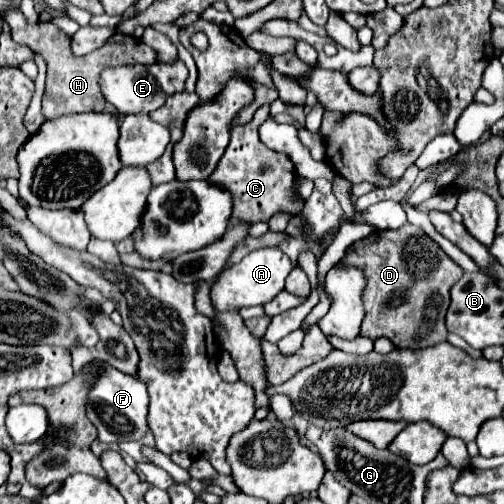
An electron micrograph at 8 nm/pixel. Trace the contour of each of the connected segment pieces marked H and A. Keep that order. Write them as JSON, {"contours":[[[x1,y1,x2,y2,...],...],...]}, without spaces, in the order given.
{"contours":[[[9,8,5,12,5,22,9,22,15,42,29,46,37,54,41,54,47,62,47,86,45,86,45,94,43,94,45,120,61,118,67,114,79,114,79,112,105,112,107,100,103,100,101,88,99,88,99,76,105,68,157,62,155,52,135,36,125,36,125,34,117,32,101,48,93,50,91,54,75,56,71,52,71,36,63,34,51,22,27,24,25,16,17,8]],[[261,248,249,252,239,264,225,268,219,274,219,280,211,284,211,304,217,312,231,312,231,310,241,310,257,304,265,304,273,300,285,286,285,278,291,272,293,264,289,258,279,250,279,248]]]}

